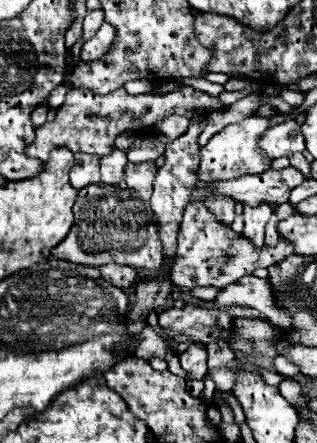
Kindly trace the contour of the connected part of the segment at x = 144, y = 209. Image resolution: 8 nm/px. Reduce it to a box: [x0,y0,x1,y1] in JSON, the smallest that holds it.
[51,162,163,270]

